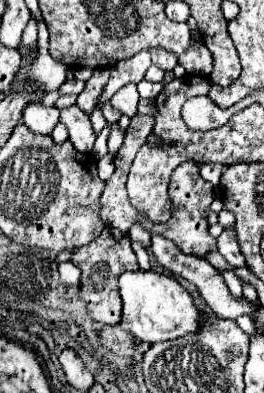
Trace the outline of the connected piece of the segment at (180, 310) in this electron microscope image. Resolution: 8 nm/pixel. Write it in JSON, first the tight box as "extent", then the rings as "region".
{"extent":[120,270,202,344],"region":[[[154,270],[124,272],[120,276],[120,296],[124,302],[120,326],[134,334],[136,340],[146,340],[150,344],[176,340],[190,332],[198,332],[202,326],[202,314],[194,304],[194,298],[180,286],[174,276]]]}

